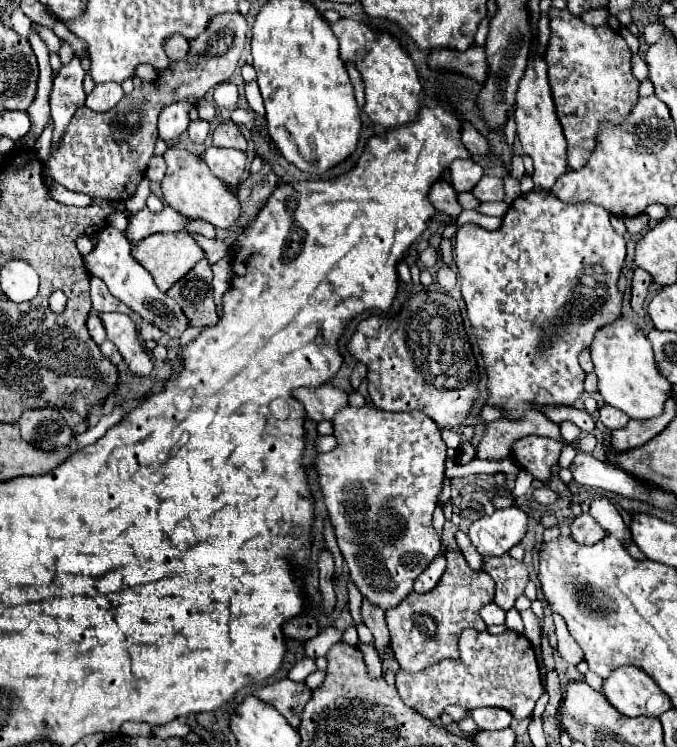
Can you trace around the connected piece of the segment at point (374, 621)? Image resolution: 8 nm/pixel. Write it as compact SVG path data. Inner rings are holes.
M363 597L361 617L363 617L363 623L373 631L373 637L375 637L373 645L377 647L379 653L383 653L389 647L389 631L387 631L387 625L385 625L385 611L381 607L369 603Z

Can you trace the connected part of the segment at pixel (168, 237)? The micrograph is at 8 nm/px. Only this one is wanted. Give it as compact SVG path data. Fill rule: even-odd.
M179 231L179 233L155 233L149 235L145 239L141 239L139 243L131 245L131 255L135 261L139 261L153 277L155 285L159 287L159 291L167 291L173 283L177 283L185 273L189 273L189 269L205 257L203 249L191 239L189 233Z

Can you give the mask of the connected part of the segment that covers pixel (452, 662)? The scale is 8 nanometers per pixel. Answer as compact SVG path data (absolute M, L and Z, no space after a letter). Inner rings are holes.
M465 629L461 633L461 659L443 659L419 673L405 673L403 669L395 673L395 687L401 699L405 701L405 705L417 709L423 717L431 721L437 721L443 709L449 705L459 705L469 711L473 711L475 707L501 707L507 709L515 719L527 719L543 692L540 681L541 673L535 661L533 645L527 641L525 635L515 633L511 629L505 629L501 635L489 635L489 633L479 633L475 629Z

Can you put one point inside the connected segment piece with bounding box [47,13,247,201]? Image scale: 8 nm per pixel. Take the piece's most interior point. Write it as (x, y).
(105, 155)

